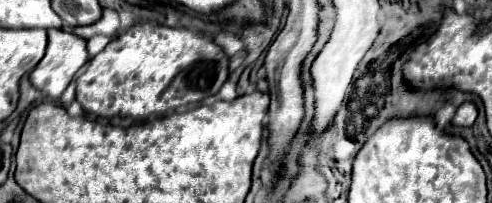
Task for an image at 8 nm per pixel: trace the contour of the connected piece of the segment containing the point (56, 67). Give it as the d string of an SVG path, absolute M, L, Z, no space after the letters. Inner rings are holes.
M47 29L49 45L45 57L29 73L33 87L53 99L61 97L75 73L89 61L85 39L63 29Z

